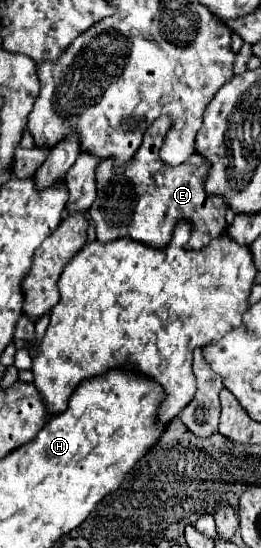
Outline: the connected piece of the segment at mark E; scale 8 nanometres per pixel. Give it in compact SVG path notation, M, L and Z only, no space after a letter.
M169 117L155 121L145 131L139 151L123 167L111 167L111 161L107 159L97 165L97 197L89 209L89 217L95 223L97 241L105 243L131 237L149 247L163 247L171 241L171 233L177 221L189 221L193 229L187 245L189 249L201 249L225 231L227 205L223 197L213 197L203 191L209 163L197 153L177 167L167 167L159 159L159 149L169 127Z

